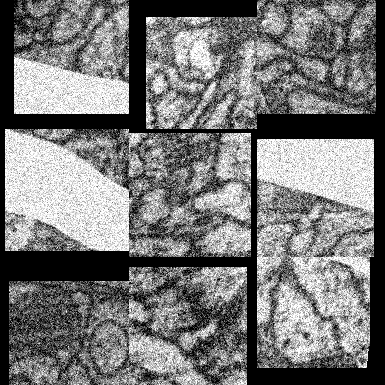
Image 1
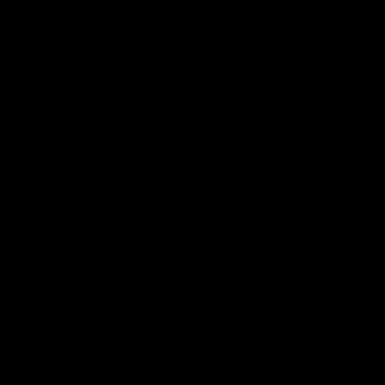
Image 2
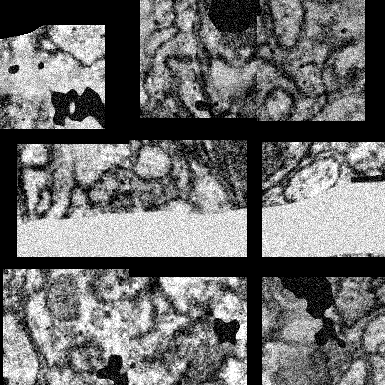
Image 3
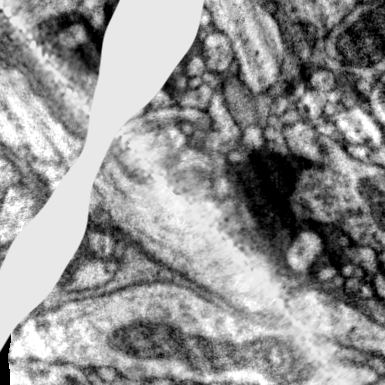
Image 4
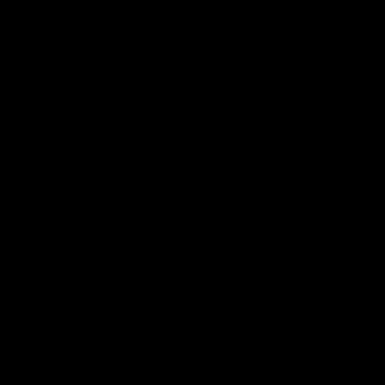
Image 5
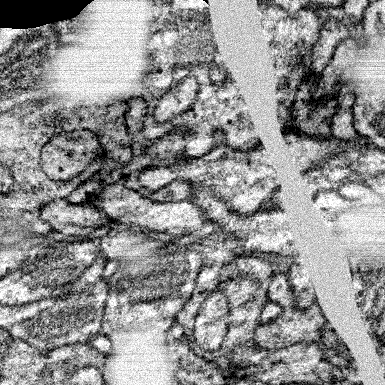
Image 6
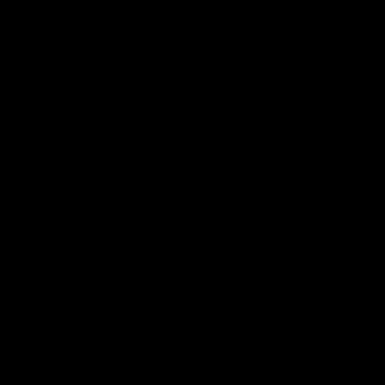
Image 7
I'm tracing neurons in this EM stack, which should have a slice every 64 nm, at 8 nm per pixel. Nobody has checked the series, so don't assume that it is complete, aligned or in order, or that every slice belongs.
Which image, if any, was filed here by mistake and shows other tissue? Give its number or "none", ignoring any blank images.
4

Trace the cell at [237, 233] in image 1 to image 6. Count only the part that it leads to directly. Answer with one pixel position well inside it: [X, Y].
[123, 205]

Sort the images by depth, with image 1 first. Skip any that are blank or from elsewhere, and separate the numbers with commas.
1, 3, 6

